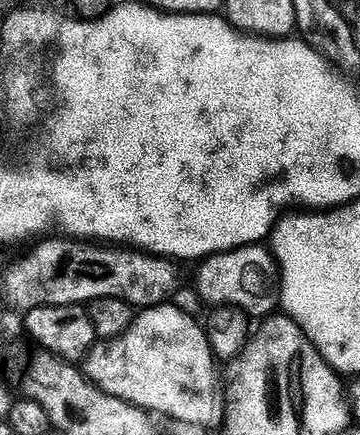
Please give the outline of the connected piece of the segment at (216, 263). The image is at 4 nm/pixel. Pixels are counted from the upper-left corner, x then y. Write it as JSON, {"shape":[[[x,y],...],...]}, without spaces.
{"shape":[[[265,244],[245,245],[227,253],[215,253],[198,267],[198,293],[204,300],[211,301],[211,306],[234,306],[254,319],[265,319],[279,308],[280,270],[273,252]]]}

